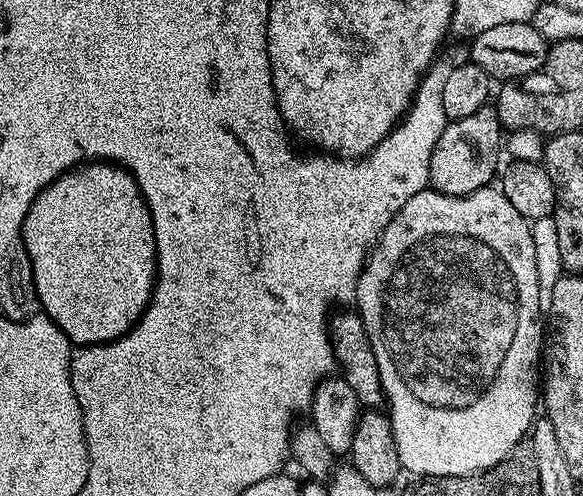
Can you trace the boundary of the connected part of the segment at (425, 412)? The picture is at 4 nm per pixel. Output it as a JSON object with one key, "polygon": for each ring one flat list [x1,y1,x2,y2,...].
{"polygon":[[494,185,482,186,477,192,469,192,465,196,449,196,448,194,439,194,436,190,430,188,417,192,417,196,413,196,413,200,409,200,409,204,405,204,405,208,401,208,401,212,397,212,397,216,393,216,393,220,389,220,389,224,383,229,383,234,379,237,375,247,371,249,371,253,367,256,367,261,363,263,363,271,359,277,359,283,355,289,354,305,357,307,357,313,363,319,365,324,365,332,369,332,369,340,373,344,373,356,377,356,377,370,381,372,381,384,383,385,383,397,386,405,391,405,389,409,389,417,391,419,391,431,393,432,393,440,397,444,397,456,399,457,400,467,404,471,407,470,411,474,420,474,420,479,429,478,448,478,449,476,465,476,466,474,478,474,481,470,493,468,501,460,505,460,511,455,512,450,528,437,529,431,537,417,537,407,541,402,541,355,543,352,543,339,545,337,545,326,541,321,541,311,539,308,539,285,537,284,537,260,535,259,535,249,533,248,533,236,528,219,521,216,521,212,517,212,517,208,513,208,513,204,509,204,507,197,503,195,502,189,496,188]]}

